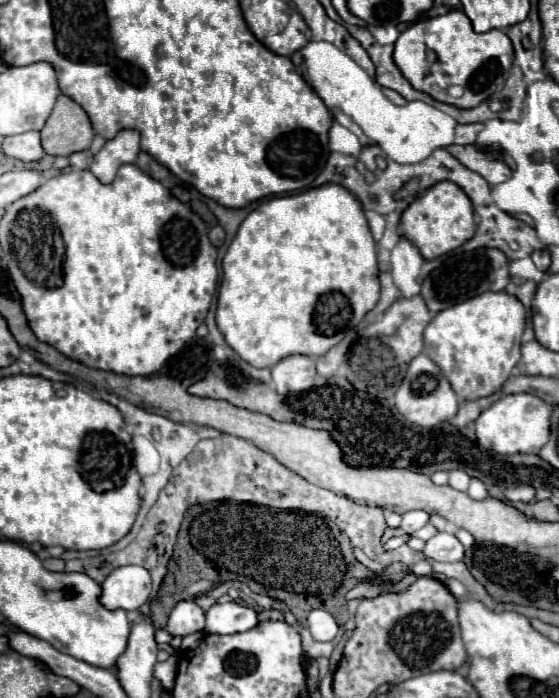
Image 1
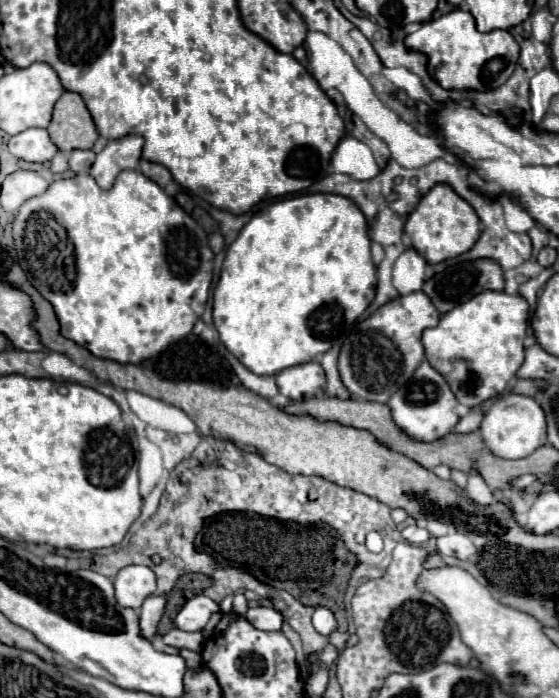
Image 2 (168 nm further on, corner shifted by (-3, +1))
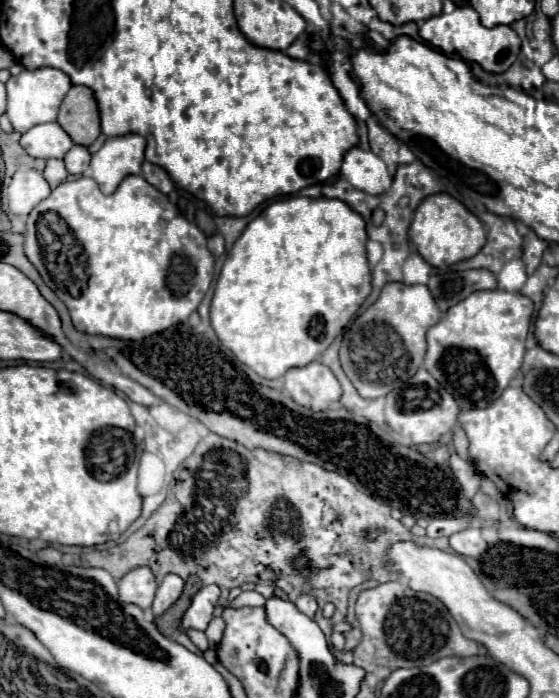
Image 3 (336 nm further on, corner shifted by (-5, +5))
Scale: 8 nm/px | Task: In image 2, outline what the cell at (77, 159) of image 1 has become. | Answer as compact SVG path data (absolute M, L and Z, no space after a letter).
M72 150L68 154L70 170L76 174L86 174L90 170L90 166L94 164L94 158L96 158L96 154L92 150Z

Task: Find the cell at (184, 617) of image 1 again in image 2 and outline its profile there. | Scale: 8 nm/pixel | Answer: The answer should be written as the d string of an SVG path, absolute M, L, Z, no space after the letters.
M198 594L194 596L194 600L188 600L182 610L178 612L176 616L176 628L180 630L186 630L186 632L202 632L210 620L210 616L214 612L218 612L218 604L204 596L204 594Z

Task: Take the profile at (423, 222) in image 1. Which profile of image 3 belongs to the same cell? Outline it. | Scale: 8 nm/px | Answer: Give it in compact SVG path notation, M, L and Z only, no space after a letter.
M440 192L424 198L424 202L416 208L414 220L410 224L410 240L430 266L446 268L458 260L478 254L486 242L486 234L482 222L462 202Z

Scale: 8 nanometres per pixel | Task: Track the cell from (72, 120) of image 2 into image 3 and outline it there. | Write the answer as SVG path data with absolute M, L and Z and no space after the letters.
M72 86L62 100L58 124L74 144L90 146L100 134L100 116L94 94L86 86Z

